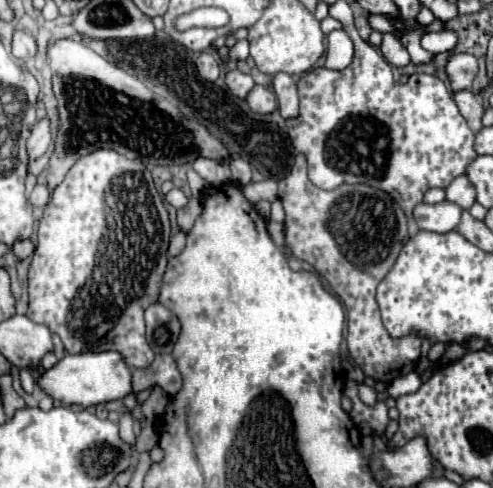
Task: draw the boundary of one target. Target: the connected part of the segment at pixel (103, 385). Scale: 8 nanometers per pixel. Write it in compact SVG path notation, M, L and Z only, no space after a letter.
M116 351L104 353L66 353L54 367L44 369L44 373L36 379L36 385L50 395L52 399L62 401L64 405L98 405L114 399L124 399L132 393L130 385L130 367L122 361L122 355Z

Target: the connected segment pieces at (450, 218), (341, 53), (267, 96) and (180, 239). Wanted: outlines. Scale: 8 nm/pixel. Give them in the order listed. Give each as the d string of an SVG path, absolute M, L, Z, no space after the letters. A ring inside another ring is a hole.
M446 199L436 205L420 203L414 209L414 221L418 229L434 231L434 233L448 233L456 229L456 225L460 223L460 215L462 215L462 207Z
M336 29L328 33L328 53L326 53L326 67L328 69L344 69L350 65L354 57L354 45L346 31Z
M254 85L252 91L246 95L246 101L256 113L272 113L276 109L276 95L264 85Z
M178 231L178 233L176 233L172 239L170 239L168 255L170 255L170 257L176 257L178 253L182 253L184 245L186 245L186 233L184 233L184 231Z

